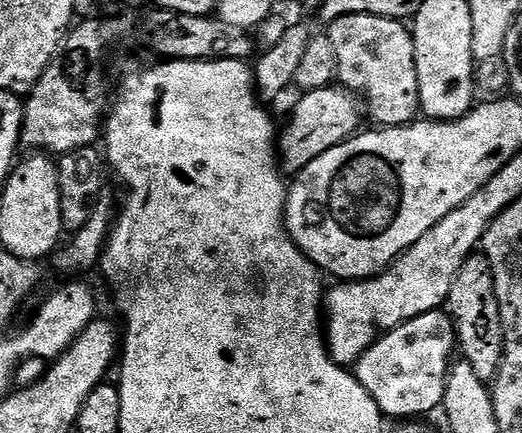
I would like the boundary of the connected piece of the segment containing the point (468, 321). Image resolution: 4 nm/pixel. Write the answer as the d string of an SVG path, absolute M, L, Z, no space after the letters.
M484 255L468 257L459 267L453 286L449 292L447 312L457 327L457 343L460 356L469 364L471 371L486 383L492 383L503 363L505 332L499 311L499 299L495 291L495 279Z

